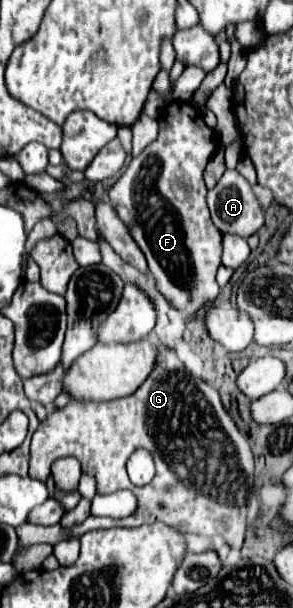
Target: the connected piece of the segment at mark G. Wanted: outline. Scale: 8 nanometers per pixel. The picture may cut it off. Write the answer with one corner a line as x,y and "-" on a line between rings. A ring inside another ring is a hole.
159,349
157,367
149,375
149,379
129,397
119,397
113,401
101,401
95,403
87,399
71,401
69,405
61,409
53,409
45,421
41,421
39,429
33,433
31,441
31,459
29,459
29,477
47,481
51,463
59,457
77,457
83,471
93,475
97,479
97,493
107,495
115,493
119,489
131,489
139,501
135,515
127,519
111,519
111,517
91,517
80,525
73,525
68,529
59,523
53,526
41,526
25,523
17,528
18,545
33,545
33,543
59,543
63,539
77,539
83,533
91,529
107,529
107,527
139,527
145,523
163,521
169,527
177,527
185,533
195,535
221,535
233,549
241,549
245,539
245,527
247,527
247,501
253,485
253,455
249,449
249,443
239,433
237,425
233,423
231,415
225,411
221,397
215,389
201,383
191,383
189,373
185,371
185,365
179,363
179,359
169,353
169,349
-
137,447
145,447
153,453
157,473
153,481
145,487
135,487
125,471
125,461
129,459
131,451

